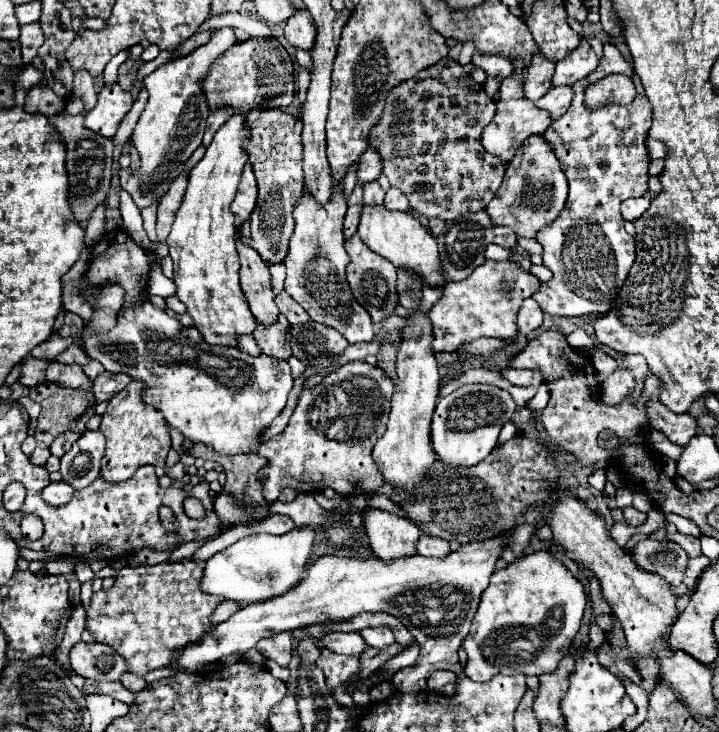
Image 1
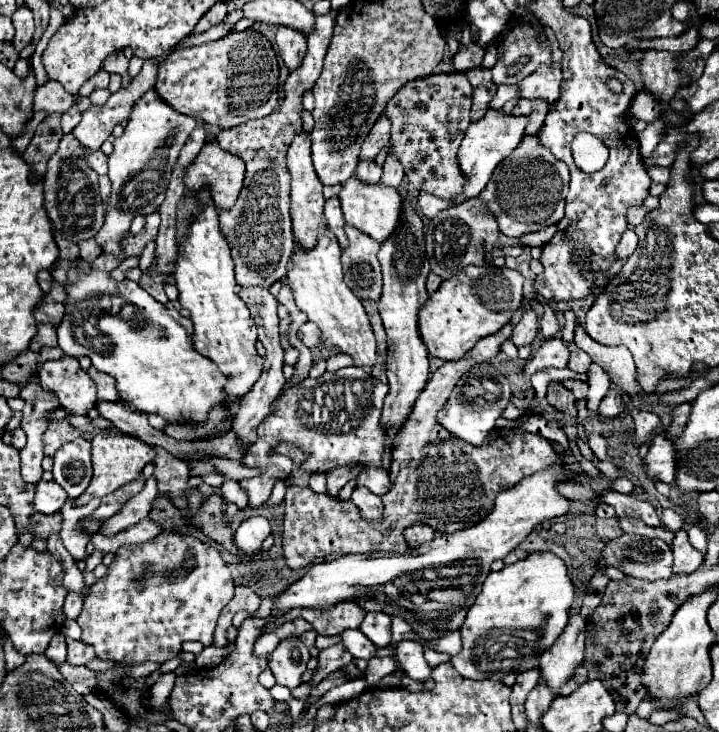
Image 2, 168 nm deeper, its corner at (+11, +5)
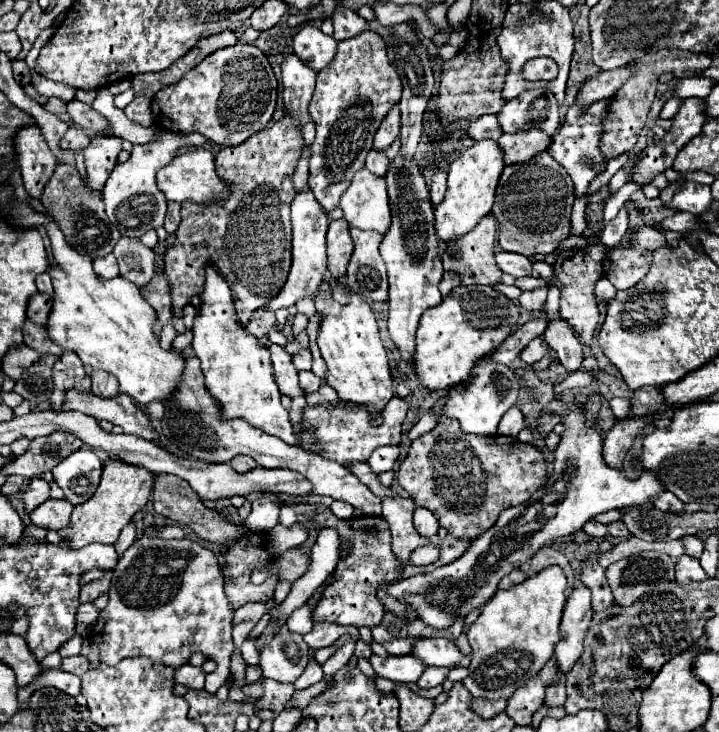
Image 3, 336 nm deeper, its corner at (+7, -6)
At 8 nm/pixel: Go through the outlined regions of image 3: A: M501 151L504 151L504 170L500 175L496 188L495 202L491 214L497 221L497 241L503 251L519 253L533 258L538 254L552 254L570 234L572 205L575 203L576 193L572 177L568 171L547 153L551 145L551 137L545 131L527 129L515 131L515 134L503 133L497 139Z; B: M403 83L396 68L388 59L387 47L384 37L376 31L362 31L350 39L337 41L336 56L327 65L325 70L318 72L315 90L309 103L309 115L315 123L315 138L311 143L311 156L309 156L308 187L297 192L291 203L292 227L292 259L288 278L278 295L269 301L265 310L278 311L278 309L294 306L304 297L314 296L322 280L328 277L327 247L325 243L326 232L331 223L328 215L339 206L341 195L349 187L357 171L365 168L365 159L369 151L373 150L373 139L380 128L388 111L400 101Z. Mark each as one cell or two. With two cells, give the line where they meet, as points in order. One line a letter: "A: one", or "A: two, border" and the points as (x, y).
A: two, border (546, 151), (536, 153), (527, 160), (505, 165)
B: two, border (308, 187), (311, 189), (316, 201), (327, 214)

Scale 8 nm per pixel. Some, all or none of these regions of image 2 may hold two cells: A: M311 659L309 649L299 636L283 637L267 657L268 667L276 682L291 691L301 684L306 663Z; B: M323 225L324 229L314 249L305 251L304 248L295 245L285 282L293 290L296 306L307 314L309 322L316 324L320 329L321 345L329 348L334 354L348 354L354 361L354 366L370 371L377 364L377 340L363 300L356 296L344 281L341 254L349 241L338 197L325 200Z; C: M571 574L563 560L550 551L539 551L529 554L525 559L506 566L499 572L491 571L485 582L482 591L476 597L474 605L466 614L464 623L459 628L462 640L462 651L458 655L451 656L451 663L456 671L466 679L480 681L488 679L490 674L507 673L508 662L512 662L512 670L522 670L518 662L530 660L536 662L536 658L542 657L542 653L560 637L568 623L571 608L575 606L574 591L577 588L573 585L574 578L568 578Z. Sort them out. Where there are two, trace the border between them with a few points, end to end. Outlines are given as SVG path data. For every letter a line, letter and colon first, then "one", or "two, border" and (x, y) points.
A: one
B: two, border (324, 227), (328, 228), (343, 248)
C: one

